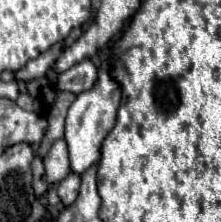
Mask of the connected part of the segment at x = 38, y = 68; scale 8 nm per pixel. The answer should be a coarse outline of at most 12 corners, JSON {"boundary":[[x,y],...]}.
{"boundary":[[63,41],[39,55],[23,69],[17,79],[31,81],[47,75],[63,51]]}

